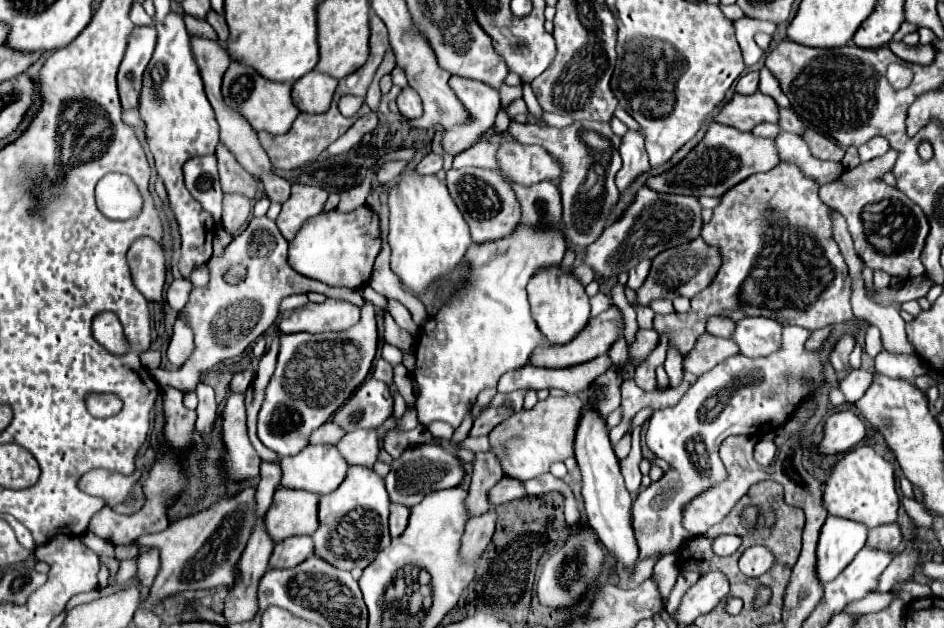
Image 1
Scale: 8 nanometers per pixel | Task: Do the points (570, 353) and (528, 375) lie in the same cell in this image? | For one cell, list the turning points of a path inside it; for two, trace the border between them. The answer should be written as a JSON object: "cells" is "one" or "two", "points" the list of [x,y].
{"cells":"two","points":[[529,364],[542,368],[566,368],[580,365],[580,363],[587,363],[589,360],[600,357],[600,355],[608,354]]}

